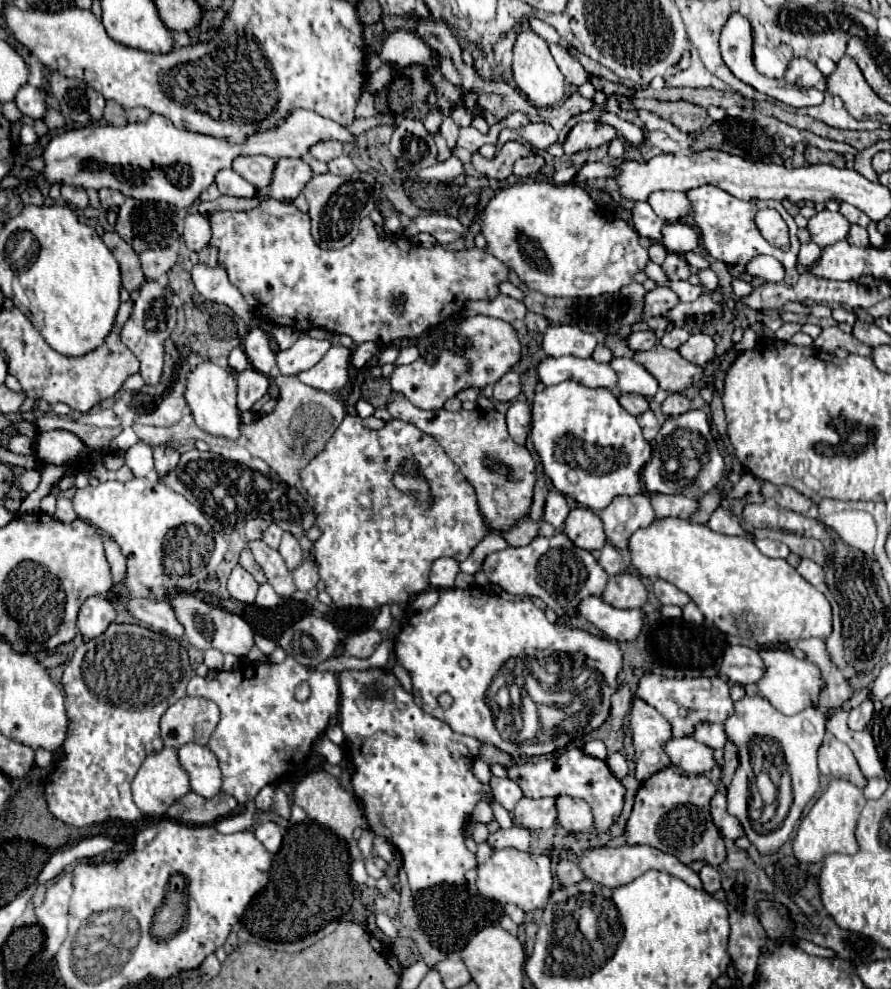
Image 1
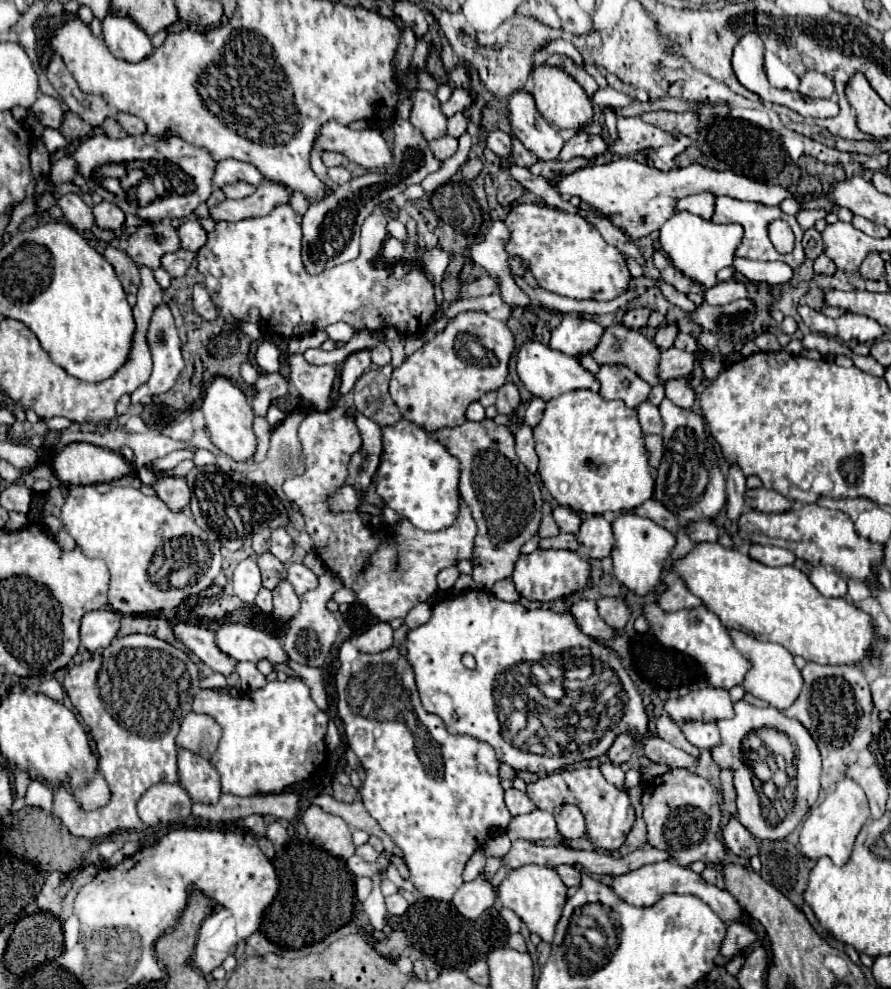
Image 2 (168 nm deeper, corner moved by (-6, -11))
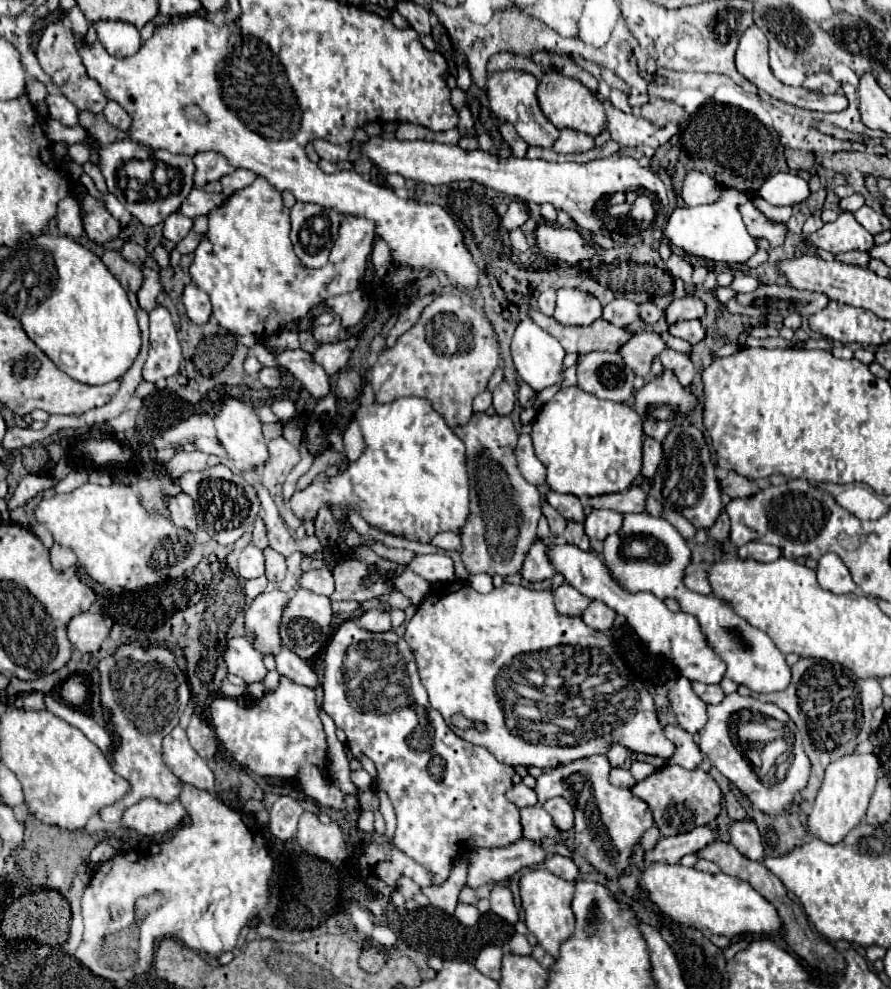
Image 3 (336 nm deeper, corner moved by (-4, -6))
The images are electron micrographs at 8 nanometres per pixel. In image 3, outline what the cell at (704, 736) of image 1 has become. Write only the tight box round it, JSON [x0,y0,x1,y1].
[668,677,706,733]

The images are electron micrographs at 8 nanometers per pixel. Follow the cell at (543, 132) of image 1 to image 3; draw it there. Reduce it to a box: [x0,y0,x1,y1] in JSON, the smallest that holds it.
[486,71,560,147]

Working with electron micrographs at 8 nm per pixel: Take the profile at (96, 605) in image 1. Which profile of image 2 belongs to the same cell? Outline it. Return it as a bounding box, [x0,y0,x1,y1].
[80,608,120,652]

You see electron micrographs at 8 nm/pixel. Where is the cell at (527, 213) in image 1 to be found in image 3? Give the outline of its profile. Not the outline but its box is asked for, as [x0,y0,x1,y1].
[536,225,596,269]

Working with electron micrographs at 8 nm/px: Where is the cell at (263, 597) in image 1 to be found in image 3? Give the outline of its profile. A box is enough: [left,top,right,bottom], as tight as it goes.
[244,575,268,599]

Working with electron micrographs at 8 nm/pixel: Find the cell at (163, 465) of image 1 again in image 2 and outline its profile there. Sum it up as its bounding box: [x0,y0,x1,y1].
[138,468,190,510]

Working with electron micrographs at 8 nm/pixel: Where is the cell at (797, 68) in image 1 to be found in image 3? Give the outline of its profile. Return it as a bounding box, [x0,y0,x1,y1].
[802,73,840,93]

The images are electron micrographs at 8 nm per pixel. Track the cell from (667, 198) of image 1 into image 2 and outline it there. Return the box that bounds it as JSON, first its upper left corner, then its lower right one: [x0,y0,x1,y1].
[676,194,714,220]

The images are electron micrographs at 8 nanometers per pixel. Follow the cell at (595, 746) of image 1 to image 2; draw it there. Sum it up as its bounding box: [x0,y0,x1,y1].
[598,762,626,790]

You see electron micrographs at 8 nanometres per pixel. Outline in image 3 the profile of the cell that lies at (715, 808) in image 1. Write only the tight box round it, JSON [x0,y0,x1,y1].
[730,821,764,861]

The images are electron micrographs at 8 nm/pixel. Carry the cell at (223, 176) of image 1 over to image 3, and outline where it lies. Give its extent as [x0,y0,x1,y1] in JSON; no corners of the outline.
[220,169,256,191]

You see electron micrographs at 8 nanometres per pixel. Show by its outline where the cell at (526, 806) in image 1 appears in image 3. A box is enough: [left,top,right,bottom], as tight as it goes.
[520,805,554,841]

